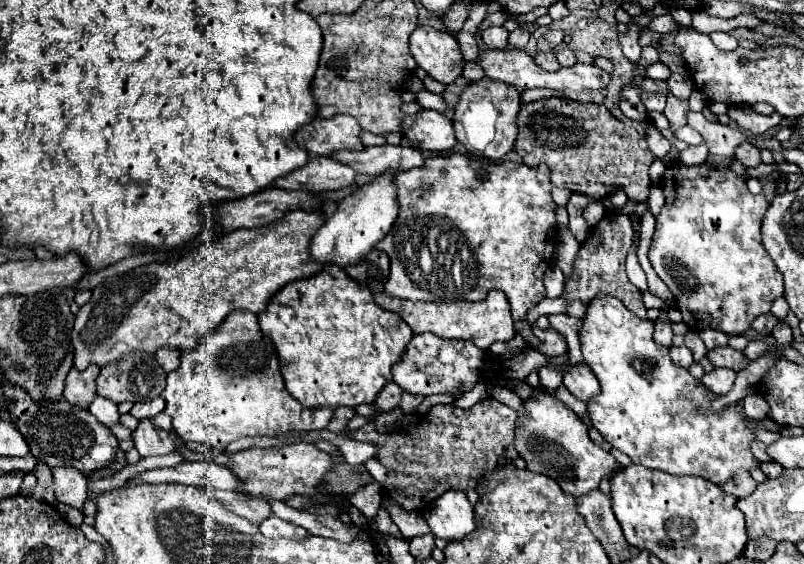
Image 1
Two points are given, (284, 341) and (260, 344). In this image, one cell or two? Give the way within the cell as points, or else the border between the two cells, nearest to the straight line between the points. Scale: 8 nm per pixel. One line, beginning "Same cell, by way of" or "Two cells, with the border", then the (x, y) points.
Two cells, with the border (258, 315), (261, 330), (271, 338), (277, 349), (280, 369), (289, 394), (307, 408), (328, 408)

